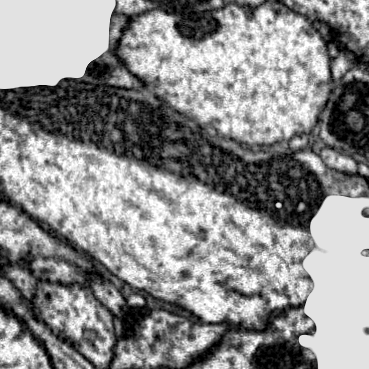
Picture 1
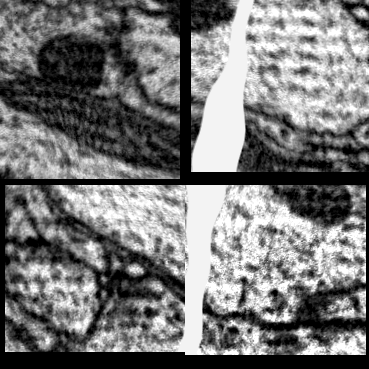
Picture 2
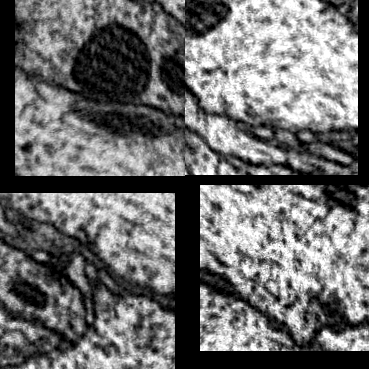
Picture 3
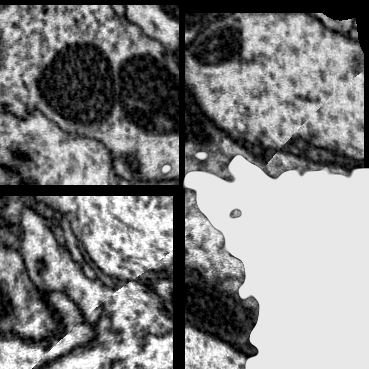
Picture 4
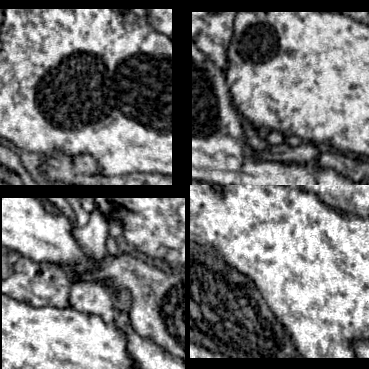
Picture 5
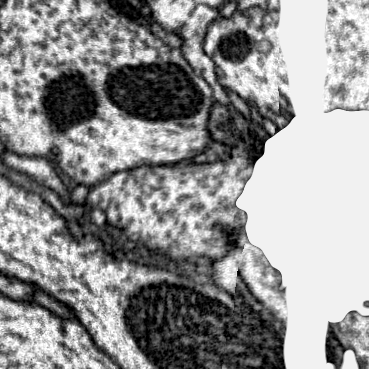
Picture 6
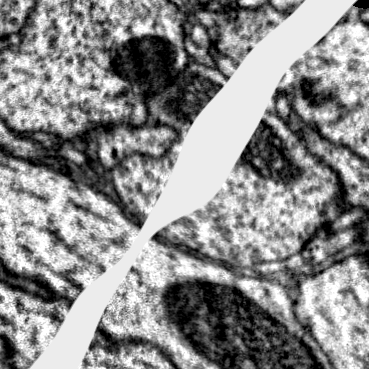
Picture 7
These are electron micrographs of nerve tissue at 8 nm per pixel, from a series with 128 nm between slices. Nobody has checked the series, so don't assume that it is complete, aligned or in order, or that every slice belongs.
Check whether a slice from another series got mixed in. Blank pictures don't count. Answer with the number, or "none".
none

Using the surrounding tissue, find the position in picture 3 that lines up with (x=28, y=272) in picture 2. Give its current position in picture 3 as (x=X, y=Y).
(x=30, y=291)

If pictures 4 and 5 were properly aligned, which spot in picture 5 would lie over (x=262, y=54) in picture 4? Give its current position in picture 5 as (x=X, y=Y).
(x=285, y=46)

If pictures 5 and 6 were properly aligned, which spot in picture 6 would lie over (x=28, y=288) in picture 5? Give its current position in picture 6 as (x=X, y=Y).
(x=14, y=290)

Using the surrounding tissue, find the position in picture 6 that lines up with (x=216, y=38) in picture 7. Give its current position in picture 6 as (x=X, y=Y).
(x=216, y=57)

